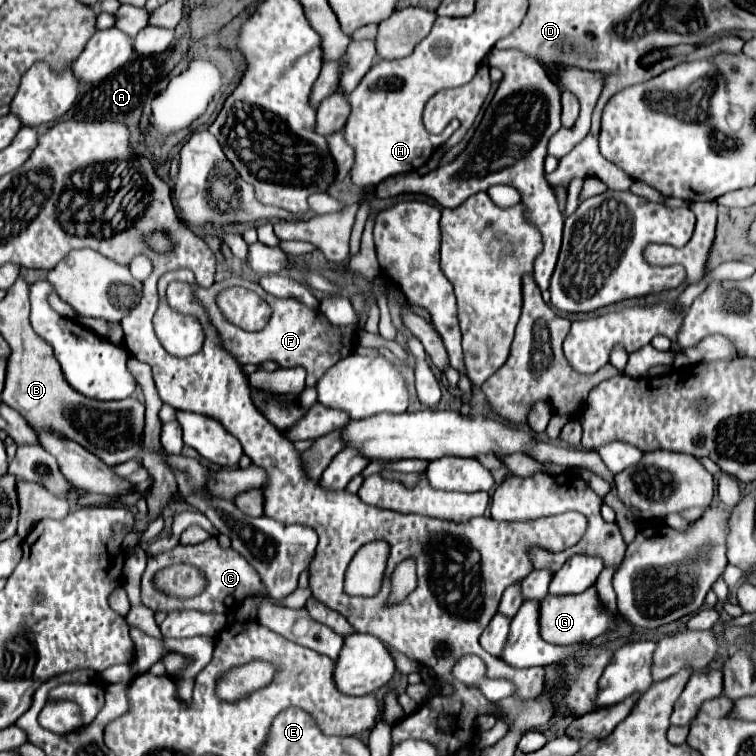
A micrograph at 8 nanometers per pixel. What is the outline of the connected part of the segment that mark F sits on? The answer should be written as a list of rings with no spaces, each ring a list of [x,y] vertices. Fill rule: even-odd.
[[[175,270],[175,272],[167,272],[159,286],[167,286],[169,282],[185,282],[193,288],[193,298],[201,304],[201,306],[207,306],[209,310],[209,322],[211,326],[217,330],[219,334],[219,344],[229,350],[231,354],[235,354],[237,362],[265,362],[265,360],[273,360],[279,364],[279,368],[293,368],[293,366],[305,366],[307,368],[307,382],[305,386],[315,386],[315,382],[325,374],[325,370],[329,370],[335,362],[339,362],[341,358],[347,358],[351,352],[353,352],[353,336],[349,338],[347,332],[357,332],[355,326],[335,326],[331,322],[327,322],[327,318],[323,318],[321,312],[317,310],[309,310],[307,306],[303,306],[299,300],[295,298],[275,298],[263,290],[263,288],[253,282],[253,280],[245,280],[241,276],[231,276],[231,278],[225,278],[225,280],[219,280],[215,282],[211,288],[201,288],[197,286],[193,274],[189,270]],[[229,286],[243,286],[243,288],[249,288],[249,290],[255,290],[257,295],[265,300],[273,314],[271,314],[271,320],[269,324],[259,330],[259,332],[245,332],[237,326],[233,326],[231,322],[227,322],[221,314],[221,310],[217,308],[215,304],[215,298],[221,290],[229,288]]]

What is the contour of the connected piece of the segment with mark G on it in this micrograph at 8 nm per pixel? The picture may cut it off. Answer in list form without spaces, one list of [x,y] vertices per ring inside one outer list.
[[[593,586],[577,596],[545,596],[539,604],[539,634],[549,644],[591,642],[593,638],[615,630],[615,620],[617,616],[609,614],[599,604],[597,590]]]

